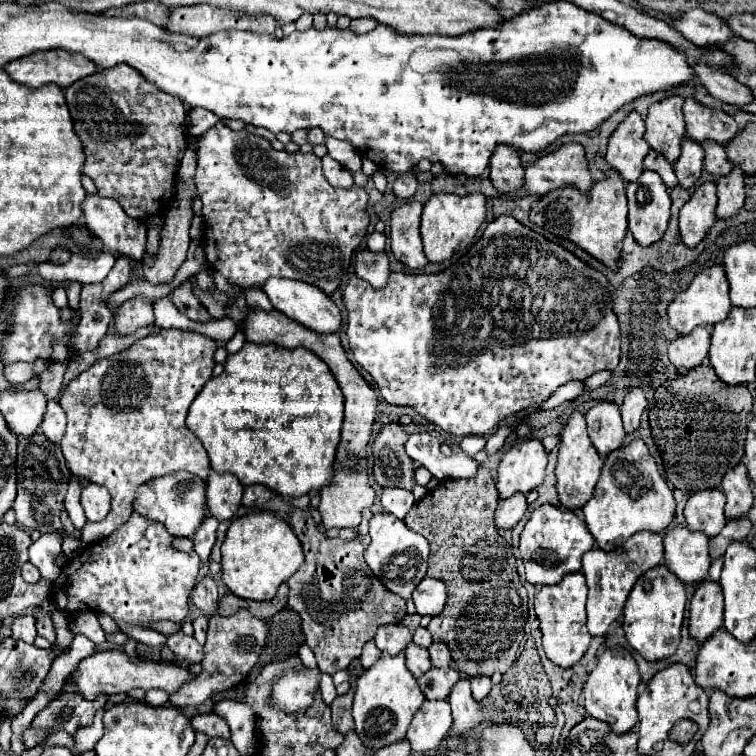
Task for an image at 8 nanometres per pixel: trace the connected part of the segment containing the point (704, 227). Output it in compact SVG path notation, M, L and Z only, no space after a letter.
M704 182L680 210L680 234L686 246L696 246L716 220L716 184Z

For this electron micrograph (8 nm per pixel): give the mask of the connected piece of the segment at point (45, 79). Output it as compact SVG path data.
M46 50L12 60L4 66L4 70L12 80L28 88L40 88L50 82L68 88L72 82L94 74L98 68L80 54L66 50Z

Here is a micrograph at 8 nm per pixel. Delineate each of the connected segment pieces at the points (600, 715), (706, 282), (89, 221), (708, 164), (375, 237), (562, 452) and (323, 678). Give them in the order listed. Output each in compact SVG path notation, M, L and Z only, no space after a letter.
M614 646L608 648L600 658L596 668L588 674L588 680L584 684L584 698L586 698L586 712L602 722L606 722L616 734L624 734L634 728L638 722L638 712L636 712L636 698L638 698L638 688L640 684L640 674L638 674L638 664L632 658L632 654L622 648Z
M710 266L698 272L694 280L680 294L676 294L676 298L668 306L668 322L680 334L690 334L700 324L722 322L728 316L730 308L732 304L728 298L728 280L724 276L724 270L722 266Z
M98 194L84 200L84 222L104 242L112 256L126 254L134 260L142 260L146 250L146 228L124 214L122 206L112 198L100 198Z
M704 140L702 148L706 152L704 170L708 170L714 176L722 176L722 174L728 174L732 170L734 164L728 160L724 146L720 146L718 142L712 142L712 140Z
M372 232L368 236L368 248L372 252L384 252L384 246L386 246L386 236L380 234L380 232Z
M572 412L568 416L568 422L564 426L562 432L562 440L560 440L560 450L558 450L558 466L556 466L556 488L558 488L558 496L562 506L574 510L574 508L582 508L594 492L594 486L600 478L600 470L602 470L604 458L600 458L600 454L596 452L596 448L592 446L588 432L586 432L586 420L584 414L580 412Z
M320 672L320 692L322 692L322 698L326 704L330 704L338 694L336 694L336 686L332 680L332 676Z

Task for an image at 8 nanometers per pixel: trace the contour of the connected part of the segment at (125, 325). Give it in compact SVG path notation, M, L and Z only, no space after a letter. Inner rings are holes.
M140 298L126 300L122 306L116 308L114 314L114 330L118 334L134 334L138 328L154 324L154 312L150 302L144 302Z

